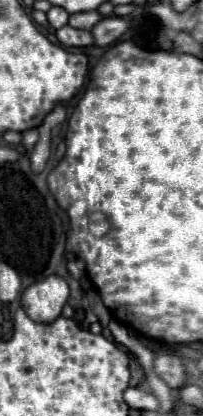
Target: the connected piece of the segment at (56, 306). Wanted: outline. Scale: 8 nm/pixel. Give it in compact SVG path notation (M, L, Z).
M47 277L29 285L21 295L21 307L25 313L39 323L51 323L61 315L63 305L67 303L69 287L61 277Z

